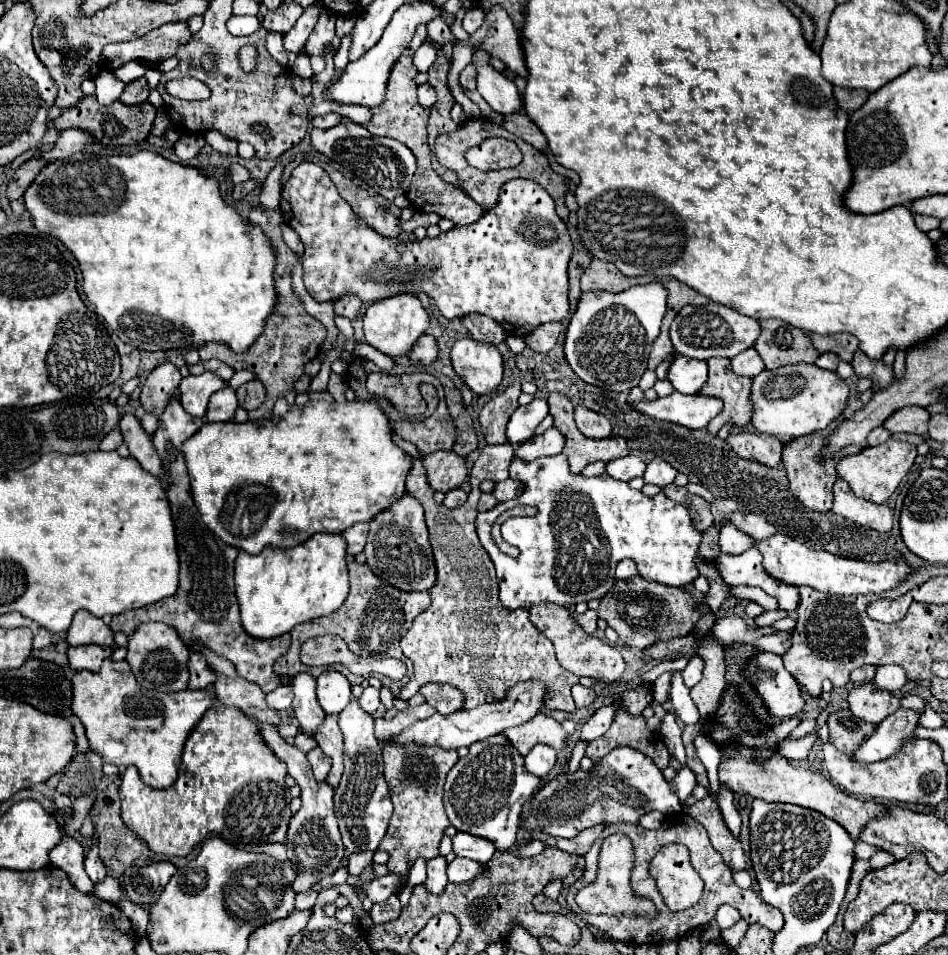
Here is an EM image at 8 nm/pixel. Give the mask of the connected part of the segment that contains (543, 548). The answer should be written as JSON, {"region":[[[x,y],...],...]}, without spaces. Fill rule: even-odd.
{"region":[[[562,453],[552,457],[540,457],[534,461],[524,461],[516,457],[510,465],[510,477],[522,483],[522,493],[512,501],[498,503],[490,511],[478,513],[475,521],[482,547],[490,555],[496,567],[498,585],[500,585],[500,603],[506,609],[510,611],[528,609],[546,603],[576,605],[576,603],[590,603],[592,599],[602,599],[610,591],[610,585],[614,583],[614,567],[624,557],[634,559],[638,565],[638,573],[648,581],[686,587],[698,577],[694,557],[698,553],[702,533],[694,529],[686,505],[668,499],[664,491],[660,491],[656,497],[646,497],[642,491],[630,489],[628,483],[612,479],[608,473],[598,477],[584,477],[570,473],[568,459]],[[514,505],[534,505],[538,509],[534,517],[514,517],[504,523],[504,541],[520,549],[518,559],[504,555],[491,535],[493,523],[498,515]]]}

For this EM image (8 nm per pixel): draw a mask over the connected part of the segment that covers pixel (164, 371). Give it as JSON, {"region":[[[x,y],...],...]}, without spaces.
{"region":[[[162,363],[156,367],[148,377],[140,391],[140,403],[146,411],[164,411],[164,403],[172,395],[178,395],[178,383],[180,383],[180,371],[172,363]]]}

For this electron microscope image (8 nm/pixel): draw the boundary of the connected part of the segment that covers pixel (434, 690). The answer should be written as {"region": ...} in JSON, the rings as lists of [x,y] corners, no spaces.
{"region":[[[428,683],[420,689],[420,693],[426,697],[426,703],[430,703],[442,715],[456,713],[464,705],[464,695],[456,687],[450,687],[450,685]]]}

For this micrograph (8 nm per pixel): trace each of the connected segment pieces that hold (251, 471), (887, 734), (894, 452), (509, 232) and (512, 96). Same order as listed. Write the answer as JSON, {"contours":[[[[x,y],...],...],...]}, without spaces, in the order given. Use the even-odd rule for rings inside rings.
{"contours":[[[[278,399],[272,419],[262,421],[258,425],[254,423],[204,423],[196,435],[184,441],[182,453],[186,459],[188,475],[190,475],[190,487],[194,503],[204,519],[204,523],[224,539],[224,543],[232,543],[234,547],[244,549],[250,555],[260,553],[266,545],[272,547],[294,547],[304,543],[314,533],[342,533],[354,523],[360,521],[372,521],[378,513],[390,509],[404,493],[406,493],[406,477],[412,467],[412,457],[402,451],[392,441],[392,425],[388,421],[388,415],[374,403],[374,401],[350,401],[350,403],[326,403],[326,401],[308,401],[304,407],[288,405],[284,399]]],[[[900,707],[896,713],[888,715],[878,725],[874,735],[860,745],[860,751],[856,751],[852,759],[860,763],[874,763],[896,753],[900,745],[904,745],[904,739],[914,737],[914,727],[918,725],[918,717],[920,717],[918,713]]],[[[890,439],[882,445],[866,447],[864,451],[860,451],[856,455],[842,457],[836,465],[836,477],[844,479],[858,497],[864,497],[872,503],[884,503],[896,491],[902,477],[910,471],[910,467],[914,465],[914,459],[916,459],[916,447],[914,445]]],[[[300,163],[290,179],[284,183],[282,187],[282,197],[280,197],[280,211],[282,211],[282,217],[284,217],[284,223],[290,225],[302,239],[304,243],[304,259],[302,259],[302,269],[304,269],[304,287],[306,291],[310,293],[310,297],[314,301],[336,301],[344,295],[358,295],[364,303],[374,303],[374,301],[380,301],[380,299],[386,299],[386,297],[392,297],[392,295],[398,295],[398,293],[412,293],[412,295],[418,295],[420,291],[424,291],[428,297],[432,297],[436,301],[436,307],[440,309],[440,313],[448,319],[452,317],[462,317],[462,315],[470,315],[470,313],[482,313],[486,317],[492,317],[496,323],[500,323],[504,327],[504,331],[508,335],[528,335],[532,329],[536,329],[538,325],[542,323],[548,323],[548,321],[562,321],[566,315],[568,315],[568,261],[574,253],[574,247],[572,247],[572,241],[570,241],[570,235],[568,235],[568,229],[564,225],[564,221],[560,221],[560,217],[556,215],[554,211],[554,201],[552,197],[534,181],[528,181],[528,179],[512,179],[508,181],[502,191],[500,191],[500,201],[494,209],[486,211],[484,213],[484,219],[468,225],[468,227],[454,227],[452,231],[448,233],[440,233],[440,237],[436,239],[430,239],[426,237],[424,241],[416,241],[416,243],[402,243],[400,239],[390,239],[390,237],[382,237],[380,233],[376,233],[366,221],[362,221],[354,211],[352,207],[340,197],[336,185],[330,181],[328,173],[314,165],[314,163]]],[[[476,51],[472,59],[478,69],[478,93],[494,111],[502,115],[524,113],[524,103],[516,85],[500,75],[496,69],[492,69],[488,65],[488,59],[490,55],[486,51]]]]}

